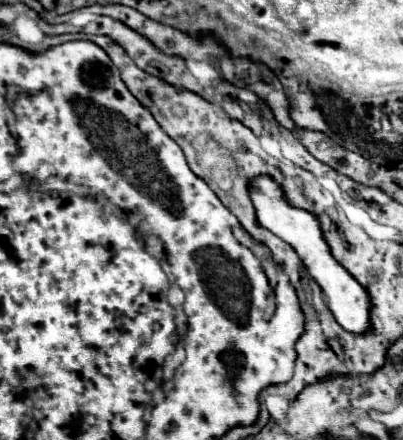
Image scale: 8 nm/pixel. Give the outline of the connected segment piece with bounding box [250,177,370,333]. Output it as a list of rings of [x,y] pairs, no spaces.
[[[256,177],[256,179],[252,179],[252,183],[250,183],[250,197],[252,197],[252,203],[256,207],[256,215],[258,215],[260,225],[270,229],[274,235],[278,235],[280,239],[284,239],[286,243],[290,243],[296,249],[296,253],[300,255],[300,259],[308,267],[310,275],[322,287],[324,299],[328,303],[332,315],[336,317],[336,321],[350,333],[364,333],[368,329],[368,321],[370,321],[368,319],[368,313],[370,313],[368,293],[330,255],[330,249],[328,249],[328,245],[326,245],[326,241],[322,237],[322,231],[318,227],[318,219],[312,213],[308,213],[308,211],[290,207],[284,201],[284,197],[282,197],[280,187],[270,177]]]

